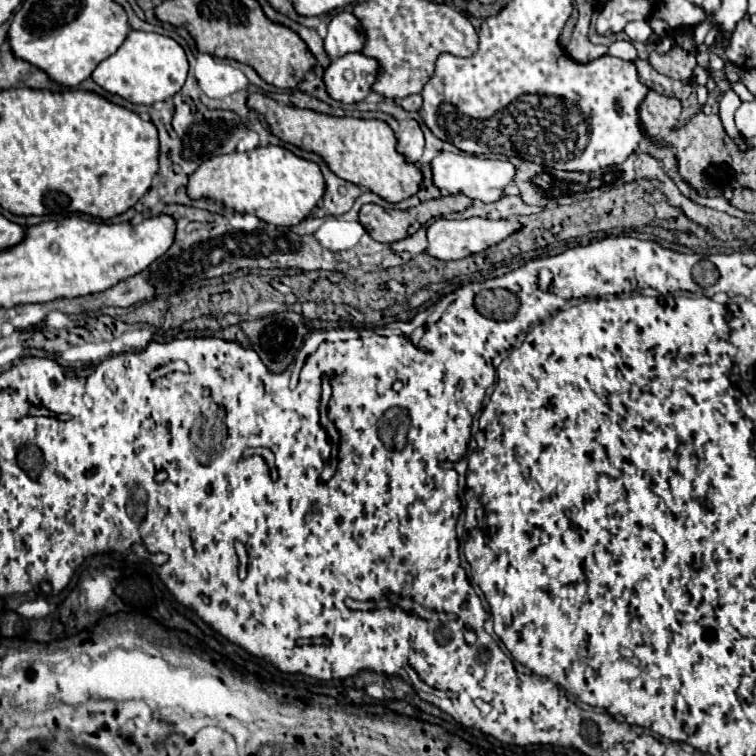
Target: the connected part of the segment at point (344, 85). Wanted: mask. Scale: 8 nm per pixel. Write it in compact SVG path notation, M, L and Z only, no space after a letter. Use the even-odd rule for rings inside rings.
M349 53L349 55L343 55L335 61L331 61L329 71L325 71L325 85L327 85L327 91L333 99L343 101L343 103L359 103L369 93L373 93L373 83L377 81L377 75L379 75L379 61L377 59L367 57L363 53ZM345 71L351 71L353 77L345 79Z

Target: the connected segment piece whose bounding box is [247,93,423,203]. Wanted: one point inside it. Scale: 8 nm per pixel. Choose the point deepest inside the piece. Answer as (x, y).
(364, 151)

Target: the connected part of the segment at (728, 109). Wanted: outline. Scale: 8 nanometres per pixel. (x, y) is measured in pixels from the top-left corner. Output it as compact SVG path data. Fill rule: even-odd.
M727 89L727 91L723 93L723 97L719 99L719 117L721 117L723 127L725 127L725 131L729 133L729 137L731 137L741 149L747 149L747 145L741 141L741 135L739 135L739 131L737 131L737 127L735 127L735 121L733 121L733 113L735 113L735 109L737 109L739 105L741 105L739 95L737 95L733 89Z

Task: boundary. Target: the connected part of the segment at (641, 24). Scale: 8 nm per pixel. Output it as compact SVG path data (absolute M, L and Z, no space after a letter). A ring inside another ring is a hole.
M631 21L625 25L625 33L631 41L645 41L653 33L653 29L647 21Z

